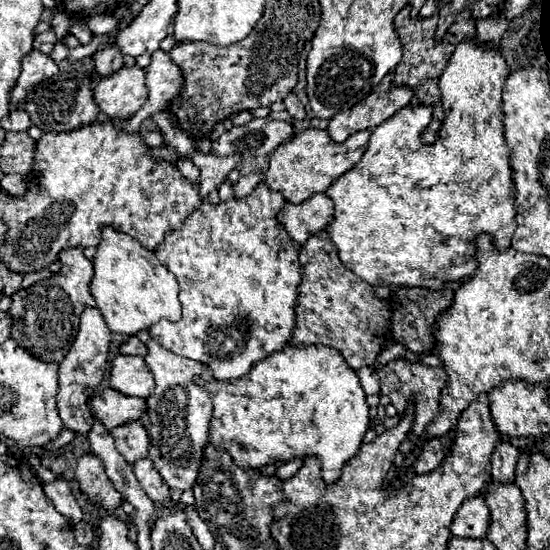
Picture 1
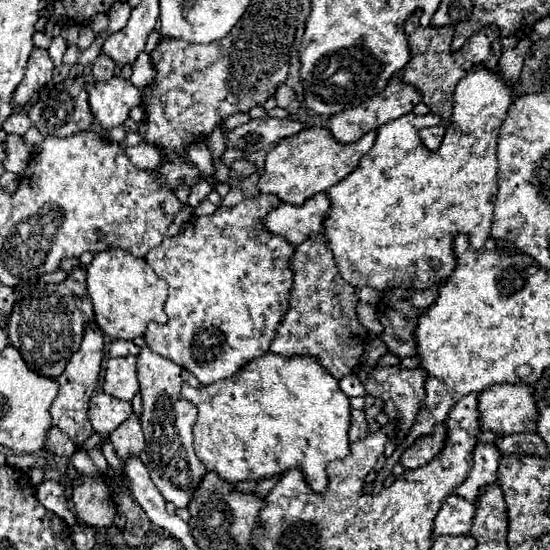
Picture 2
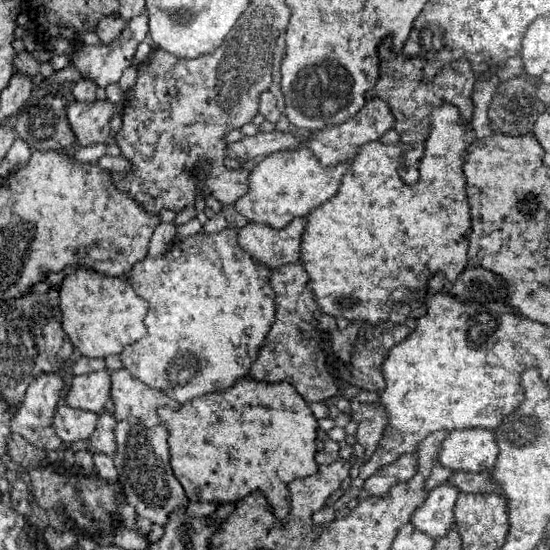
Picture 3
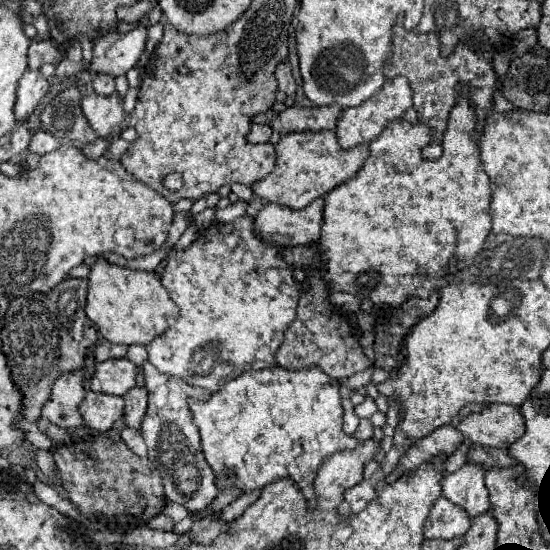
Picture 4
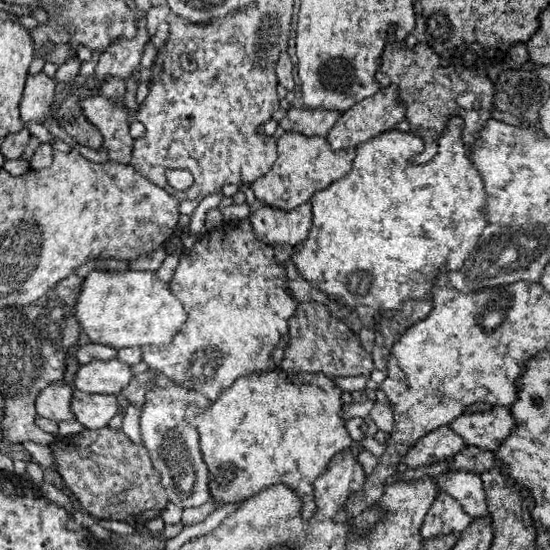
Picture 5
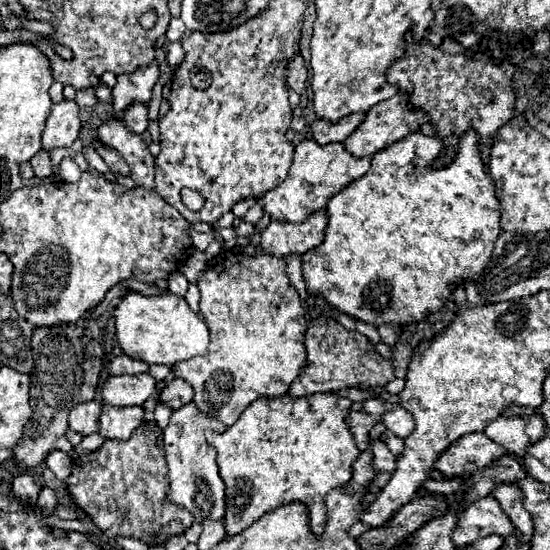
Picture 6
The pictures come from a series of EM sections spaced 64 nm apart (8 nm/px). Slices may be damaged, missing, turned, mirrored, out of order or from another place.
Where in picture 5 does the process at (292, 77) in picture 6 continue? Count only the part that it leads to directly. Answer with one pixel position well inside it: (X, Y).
(284, 67)

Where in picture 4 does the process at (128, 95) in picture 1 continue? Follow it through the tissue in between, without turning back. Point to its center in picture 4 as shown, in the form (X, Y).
(106, 115)

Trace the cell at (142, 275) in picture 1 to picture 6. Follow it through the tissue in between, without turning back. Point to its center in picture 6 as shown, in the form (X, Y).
(159, 331)

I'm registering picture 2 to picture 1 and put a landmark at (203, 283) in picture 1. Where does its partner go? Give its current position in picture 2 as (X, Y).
(192, 280)

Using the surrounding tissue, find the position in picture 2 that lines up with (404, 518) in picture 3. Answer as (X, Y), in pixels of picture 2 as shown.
(445, 490)

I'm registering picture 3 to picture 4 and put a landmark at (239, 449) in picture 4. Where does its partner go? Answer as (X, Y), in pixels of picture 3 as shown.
(206, 469)

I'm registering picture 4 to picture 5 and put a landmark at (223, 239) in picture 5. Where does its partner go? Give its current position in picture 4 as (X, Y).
(214, 243)

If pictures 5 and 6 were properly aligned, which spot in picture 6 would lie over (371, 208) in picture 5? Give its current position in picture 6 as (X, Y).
(394, 211)

